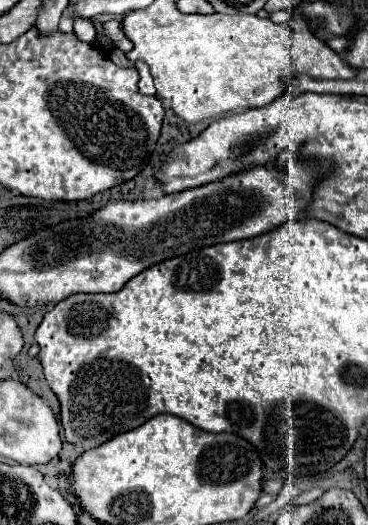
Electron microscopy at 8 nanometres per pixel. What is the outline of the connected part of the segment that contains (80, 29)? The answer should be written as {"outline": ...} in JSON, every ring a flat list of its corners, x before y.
{"outline":[[87,18,75,20,75,30,73,30,73,32,75,32,77,38,81,38,83,42,93,42,93,40,95,40,95,34,97,34,95,26,93,26]]}

